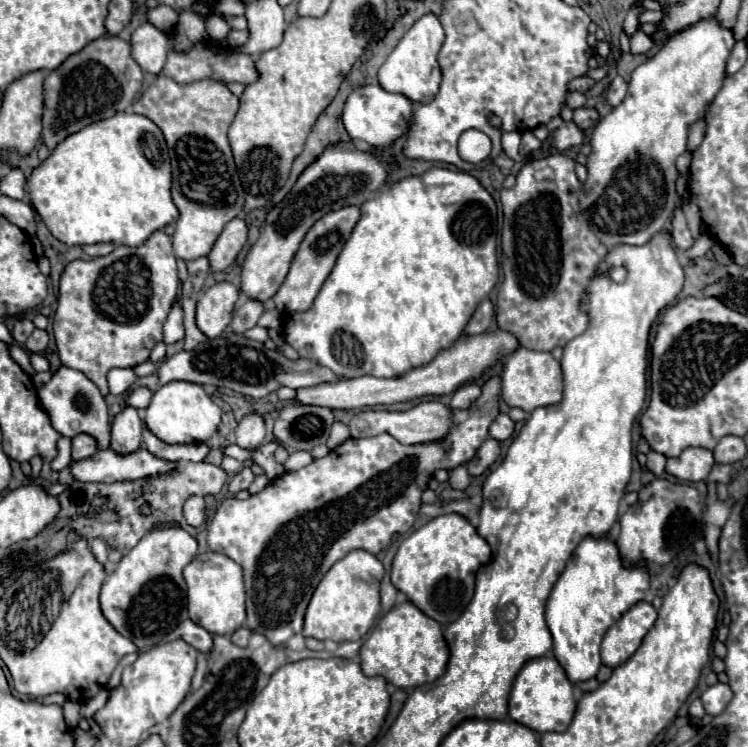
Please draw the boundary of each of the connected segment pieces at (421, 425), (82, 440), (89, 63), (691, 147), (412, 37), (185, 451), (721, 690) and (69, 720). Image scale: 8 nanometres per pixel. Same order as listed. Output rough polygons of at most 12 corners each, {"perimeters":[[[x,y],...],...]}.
{"perimeters":[[[422,402],[406,412],[358,412],[352,438],[388,432],[400,444],[440,442],[452,410]],[[88,434],[72,438],[72,458],[96,454],[96,442]],[[102,36],[44,80],[42,138],[126,110],[142,88],[128,42]],[[704,120],[688,134],[688,152],[694,152],[704,138]],[[424,14],[378,70],[384,90],[428,104],[444,28]],[[148,428],[141,447],[170,462],[202,462],[204,442],[166,444]],[[728,684],[710,686],[700,698],[706,714],[718,716],[732,700]],[[67,699],[62,708],[67,726],[76,728],[80,703]]]}

